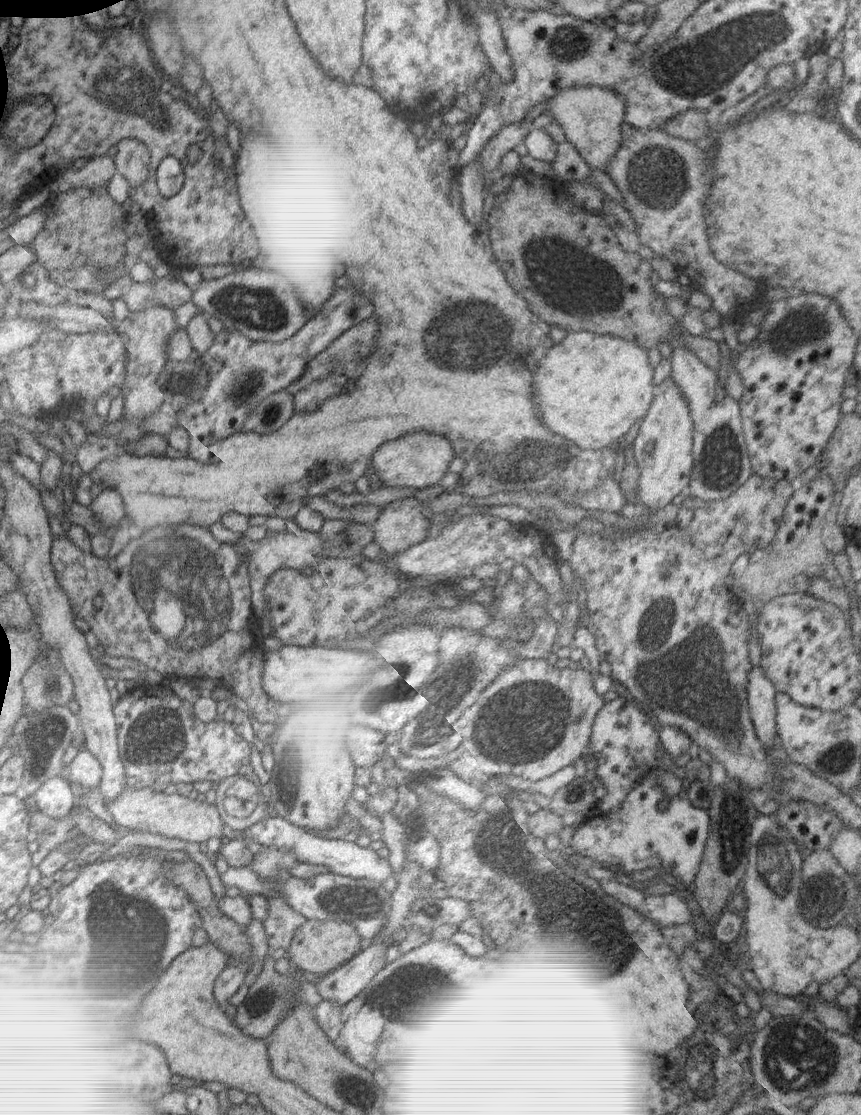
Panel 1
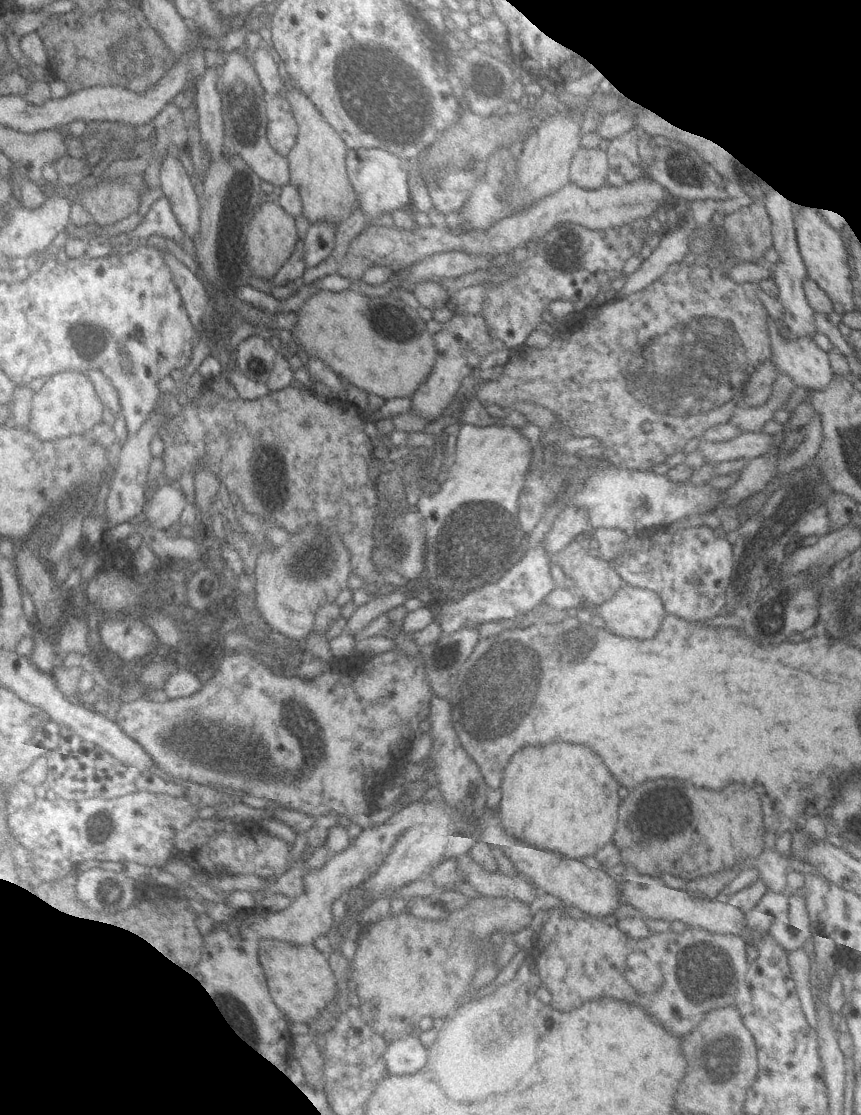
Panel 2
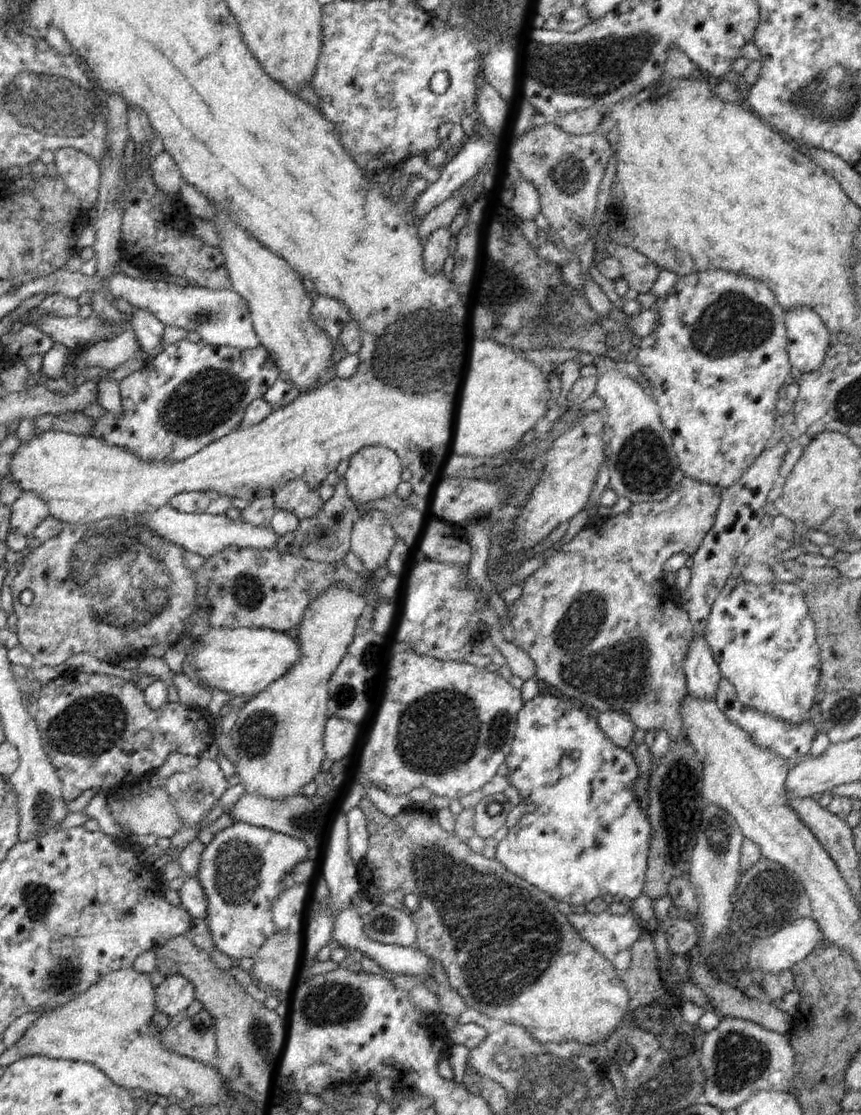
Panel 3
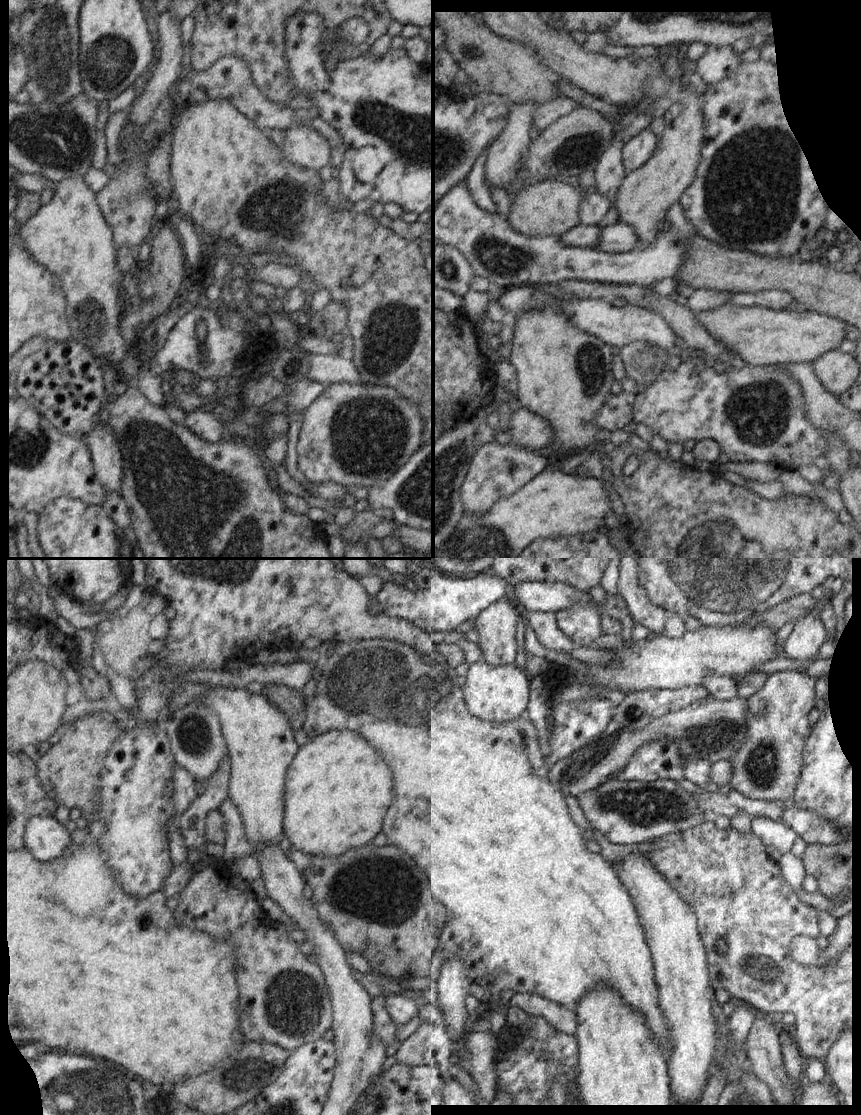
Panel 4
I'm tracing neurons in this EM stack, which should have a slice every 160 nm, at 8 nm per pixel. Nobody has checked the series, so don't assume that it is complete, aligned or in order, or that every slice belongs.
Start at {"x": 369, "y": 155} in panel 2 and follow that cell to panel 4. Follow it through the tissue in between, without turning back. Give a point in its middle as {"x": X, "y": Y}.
{"x": 497, "y": 251}

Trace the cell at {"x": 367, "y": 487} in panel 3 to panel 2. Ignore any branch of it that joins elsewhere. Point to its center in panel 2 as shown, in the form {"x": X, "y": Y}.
{"x": 632, "y": 612}

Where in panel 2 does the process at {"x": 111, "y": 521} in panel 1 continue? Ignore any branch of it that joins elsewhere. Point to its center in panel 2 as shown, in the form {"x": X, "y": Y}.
{"x": 803, "y": 362}

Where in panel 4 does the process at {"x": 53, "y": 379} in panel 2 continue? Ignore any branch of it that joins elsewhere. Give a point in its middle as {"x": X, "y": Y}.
{"x": 303, "y": 145}

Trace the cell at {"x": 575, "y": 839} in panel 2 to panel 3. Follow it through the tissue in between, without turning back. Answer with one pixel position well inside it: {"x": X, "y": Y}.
{"x": 478, "y": 401}

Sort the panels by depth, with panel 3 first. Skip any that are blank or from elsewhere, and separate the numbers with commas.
3, 1, 4, 2

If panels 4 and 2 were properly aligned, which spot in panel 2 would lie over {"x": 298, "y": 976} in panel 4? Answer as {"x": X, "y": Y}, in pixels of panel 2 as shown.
{"x": 691, "y": 948}

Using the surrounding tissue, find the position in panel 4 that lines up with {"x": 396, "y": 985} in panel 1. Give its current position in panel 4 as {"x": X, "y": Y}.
{"x": 457, "y": 166}

